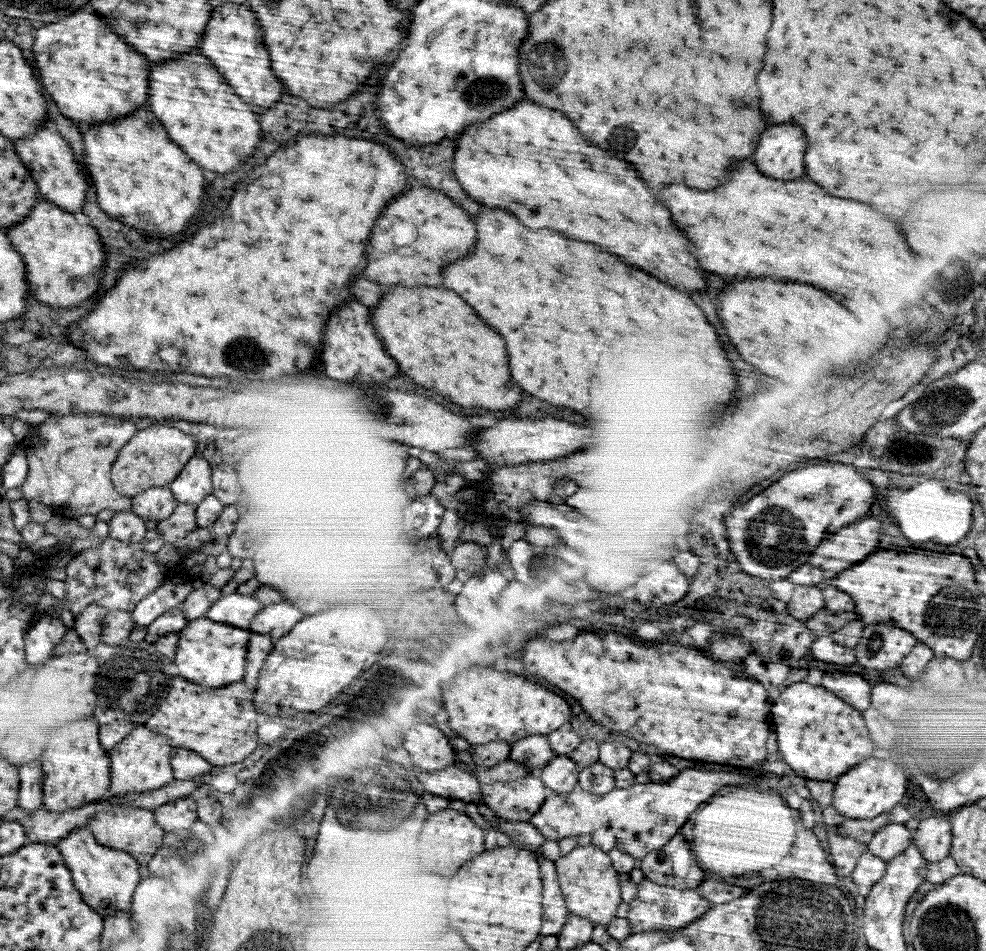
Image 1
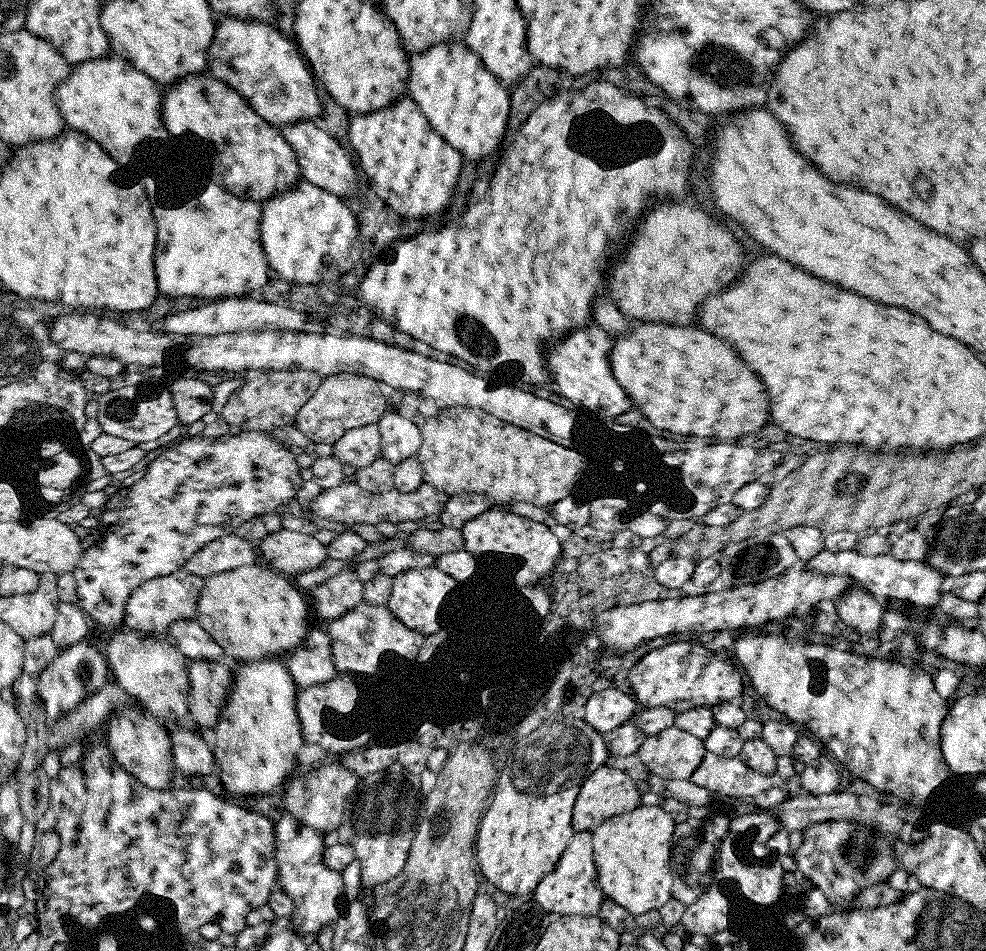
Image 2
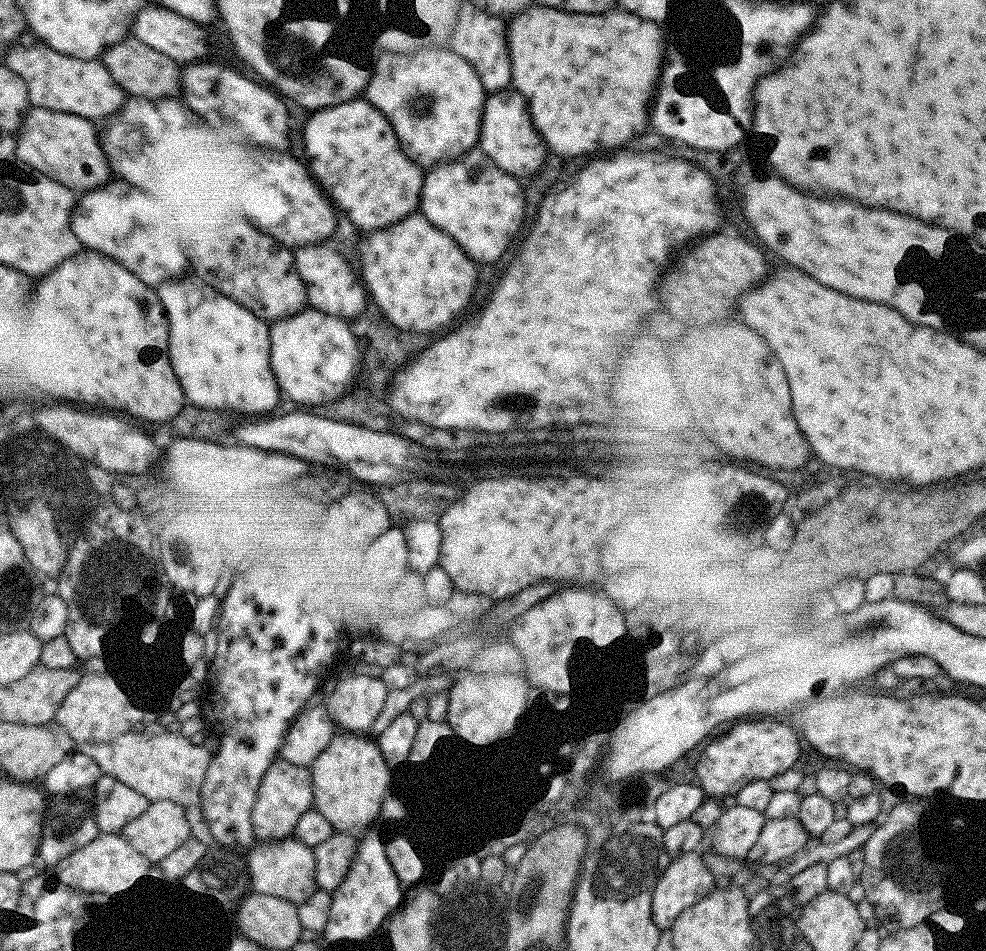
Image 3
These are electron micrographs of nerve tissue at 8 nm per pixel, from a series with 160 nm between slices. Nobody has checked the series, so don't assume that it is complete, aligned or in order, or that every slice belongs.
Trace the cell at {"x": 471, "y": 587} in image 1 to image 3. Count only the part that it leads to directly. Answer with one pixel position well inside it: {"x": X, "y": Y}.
{"x": 734, "y": 647}

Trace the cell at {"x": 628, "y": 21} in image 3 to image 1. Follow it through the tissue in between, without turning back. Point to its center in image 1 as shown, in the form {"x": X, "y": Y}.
{"x": 325, "y": 27}

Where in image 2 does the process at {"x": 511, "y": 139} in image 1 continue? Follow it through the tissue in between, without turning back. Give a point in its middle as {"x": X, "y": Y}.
{"x": 852, "y": 238}

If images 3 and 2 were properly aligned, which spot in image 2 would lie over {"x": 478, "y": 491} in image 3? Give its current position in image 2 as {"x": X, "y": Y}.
{"x": 455, "y": 415}

